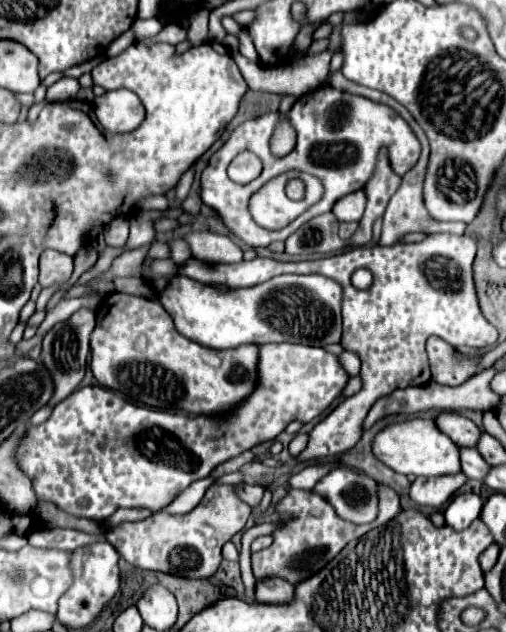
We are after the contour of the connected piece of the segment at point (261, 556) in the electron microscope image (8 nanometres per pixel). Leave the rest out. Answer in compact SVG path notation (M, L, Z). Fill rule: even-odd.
M380 485L380 511L374 523L356 527L354 523L348 523L332 511L330 503L324 503L320 495L312 495L312 491L296 491L290 489L288 495L278 503L276 511L292 513L294 519L286 521L282 529L278 529L272 537L274 543L268 549L262 549L258 553L252 553L252 571L256 581L268 579L268 577L280 577L292 585L298 585L312 575L316 575L320 569L324 569L352 539L360 539L370 529L382 527L388 521L392 521L400 513L400 501L394 489Z

